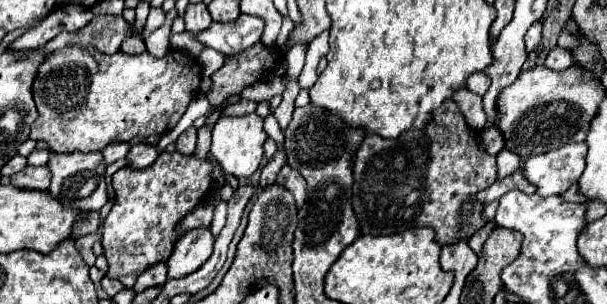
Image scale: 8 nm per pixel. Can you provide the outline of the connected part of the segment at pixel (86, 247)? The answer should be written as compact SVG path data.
M97 230L95 233L84 235L75 240L75 246L78 249L80 255L84 259L84 262L89 266L94 266L96 261L96 255L93 252L93 244L101 240L102 232Z

